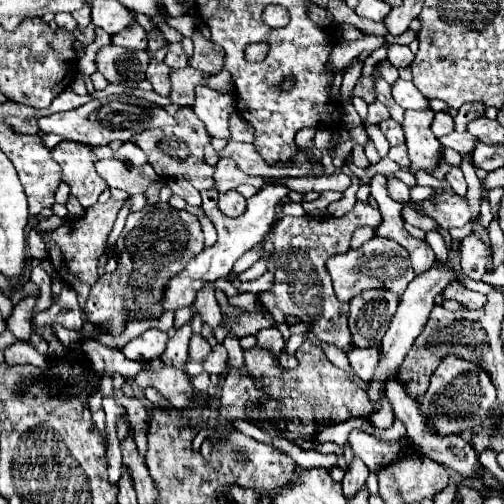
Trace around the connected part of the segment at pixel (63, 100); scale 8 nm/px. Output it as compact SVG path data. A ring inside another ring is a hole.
M70 87L60 93L60 97L56 97L56 101L52 101L52 105L40 113L54 113L54 111L68 111L68 109L74 109L74 107L80 107L84 103L88 103L90 97L88 95L78 95L74 93Z

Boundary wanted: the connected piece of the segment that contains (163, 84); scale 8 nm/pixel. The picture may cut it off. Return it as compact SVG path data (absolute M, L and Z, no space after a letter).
M162 47L158 51L148 51L148 55L150 55L150 63L148 63L148 69L146 69L146 79L152 83L156 93L168 97L170 95L170 83L168 83L170 69L164 65L166 47Z

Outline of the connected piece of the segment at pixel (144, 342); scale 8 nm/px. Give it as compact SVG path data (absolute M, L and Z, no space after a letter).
M148 329L146 333L142 333L140 337L132 339L128 345L124 345L122 353L128 359L156 359L164 353L168 343L168 333L160 331L160 329Z

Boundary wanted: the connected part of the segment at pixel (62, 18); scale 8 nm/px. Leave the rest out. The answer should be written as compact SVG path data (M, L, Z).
M56 13L54 21L56 21L56 25L60 29L68 29L68 31L74 31L76 29L76 21L74 21L74 17L70 13Z

